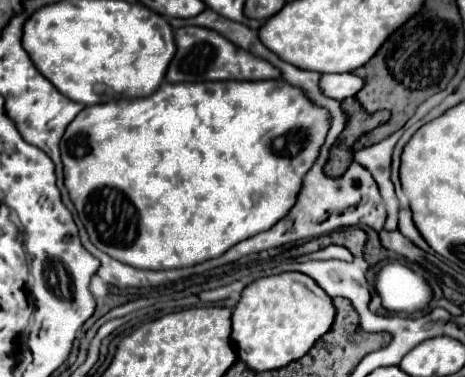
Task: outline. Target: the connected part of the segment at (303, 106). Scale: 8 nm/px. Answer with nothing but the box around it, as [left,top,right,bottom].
[60,80,332,270]

